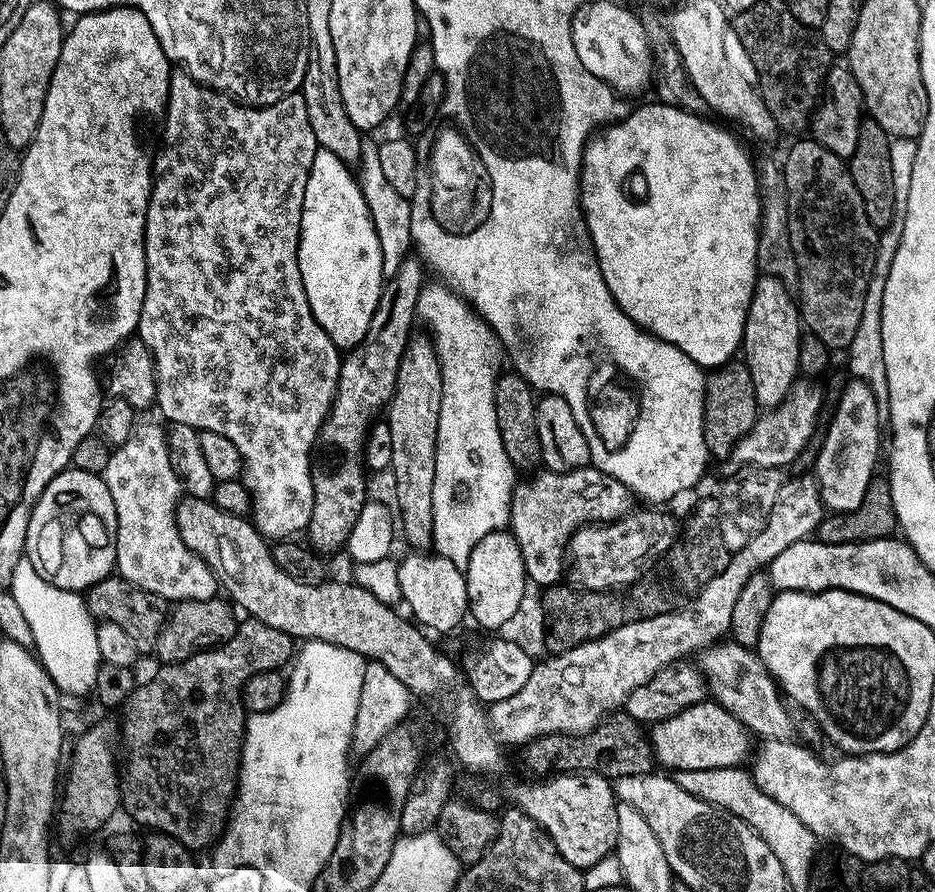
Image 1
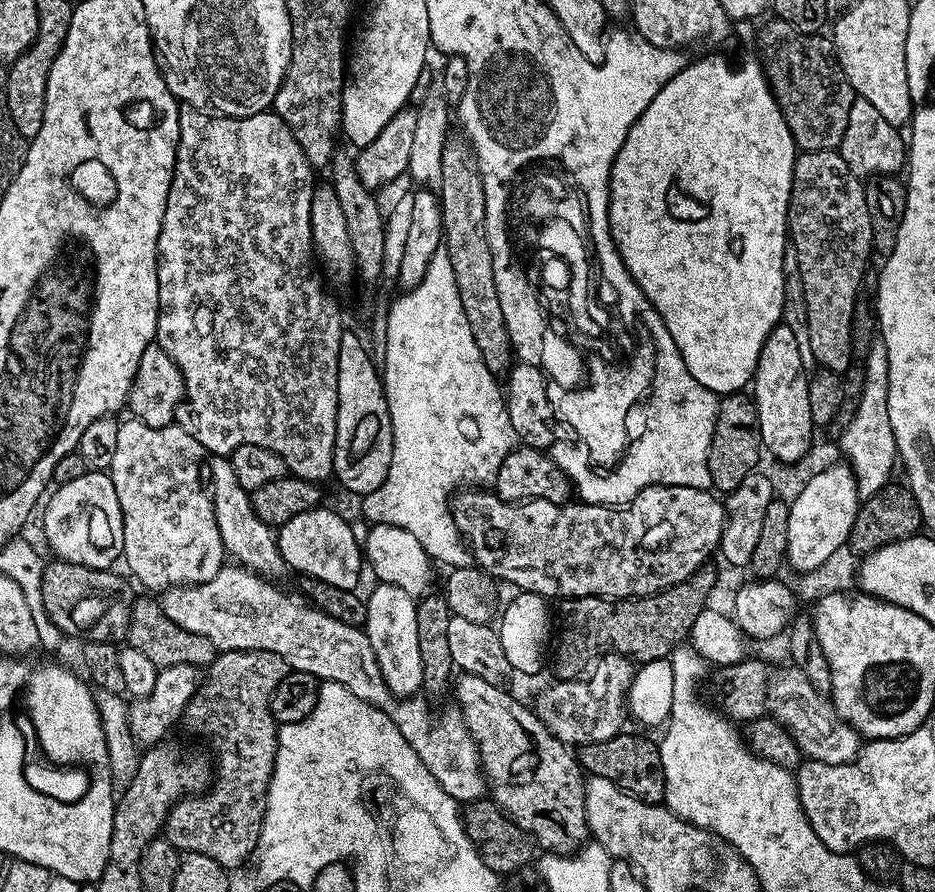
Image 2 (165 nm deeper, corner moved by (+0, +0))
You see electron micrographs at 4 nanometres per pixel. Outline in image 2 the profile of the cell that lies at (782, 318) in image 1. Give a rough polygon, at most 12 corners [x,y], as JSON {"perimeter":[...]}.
{"perimeter":[[777,324],[750,392],[761,445],[786,465],[814,441],[809,373]]}

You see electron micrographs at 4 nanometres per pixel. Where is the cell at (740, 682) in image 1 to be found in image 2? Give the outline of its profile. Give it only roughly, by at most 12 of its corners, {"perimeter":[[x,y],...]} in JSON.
{"perimeter":[[795,666],[768,677],[766,712],[809,760],[856,758],[862,737]]}

